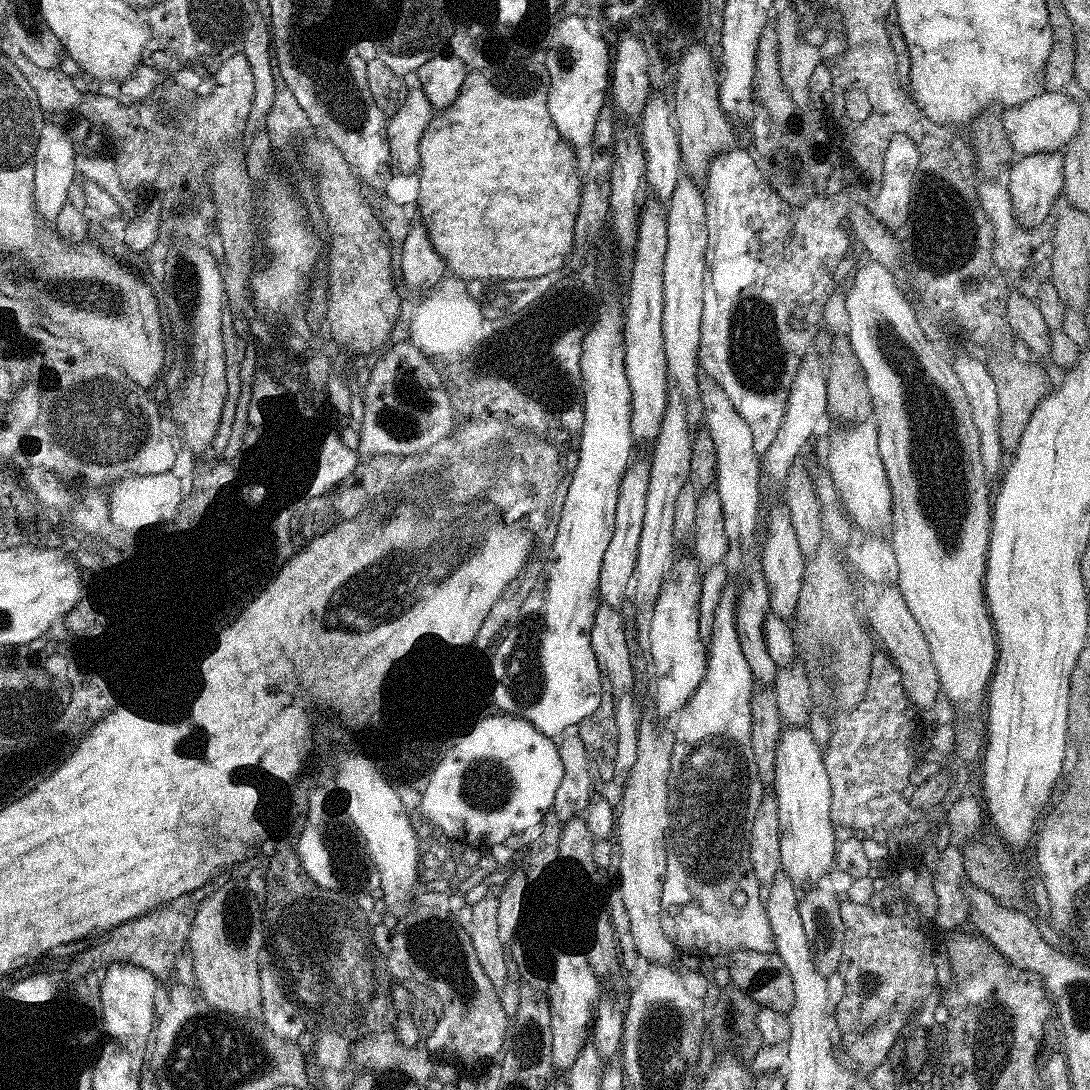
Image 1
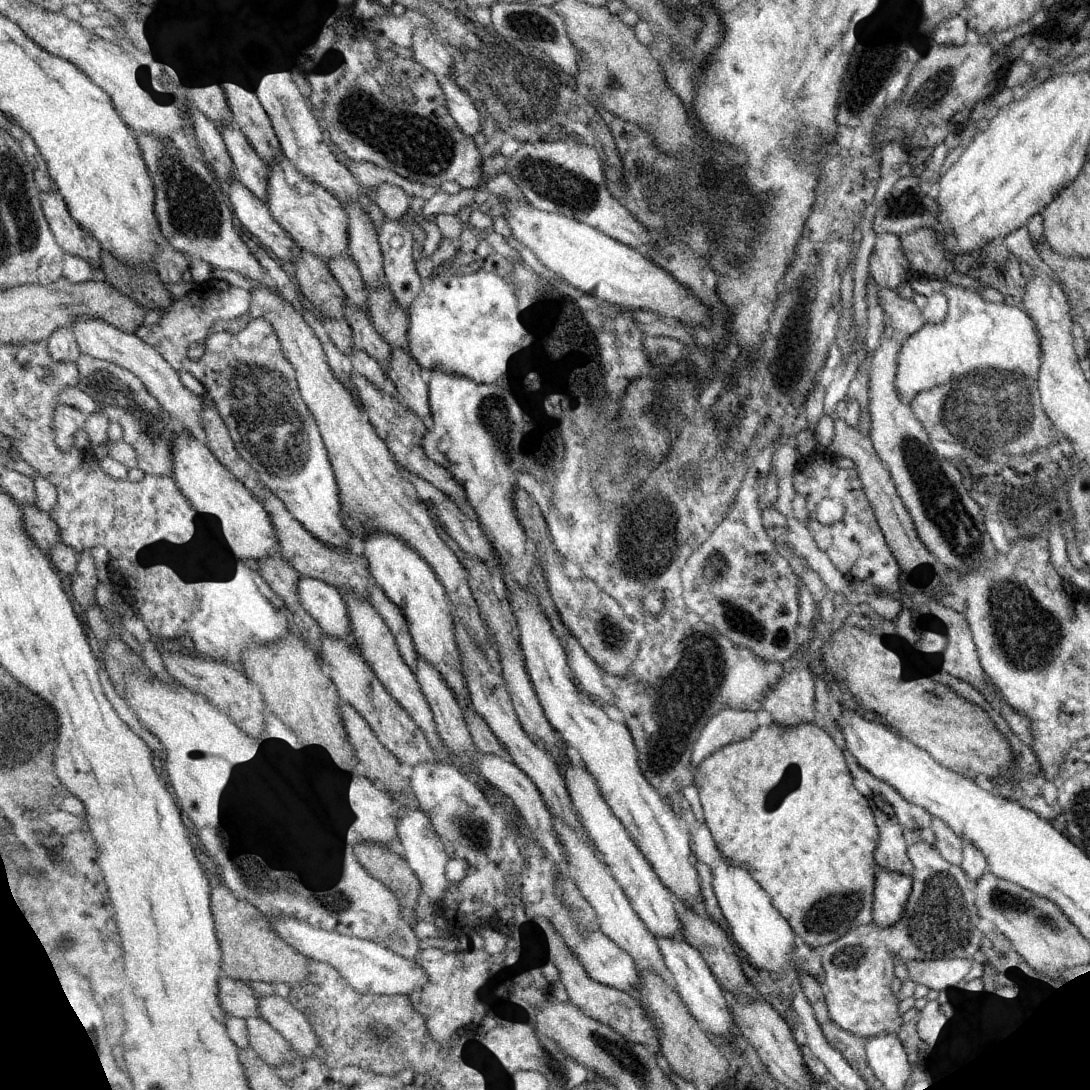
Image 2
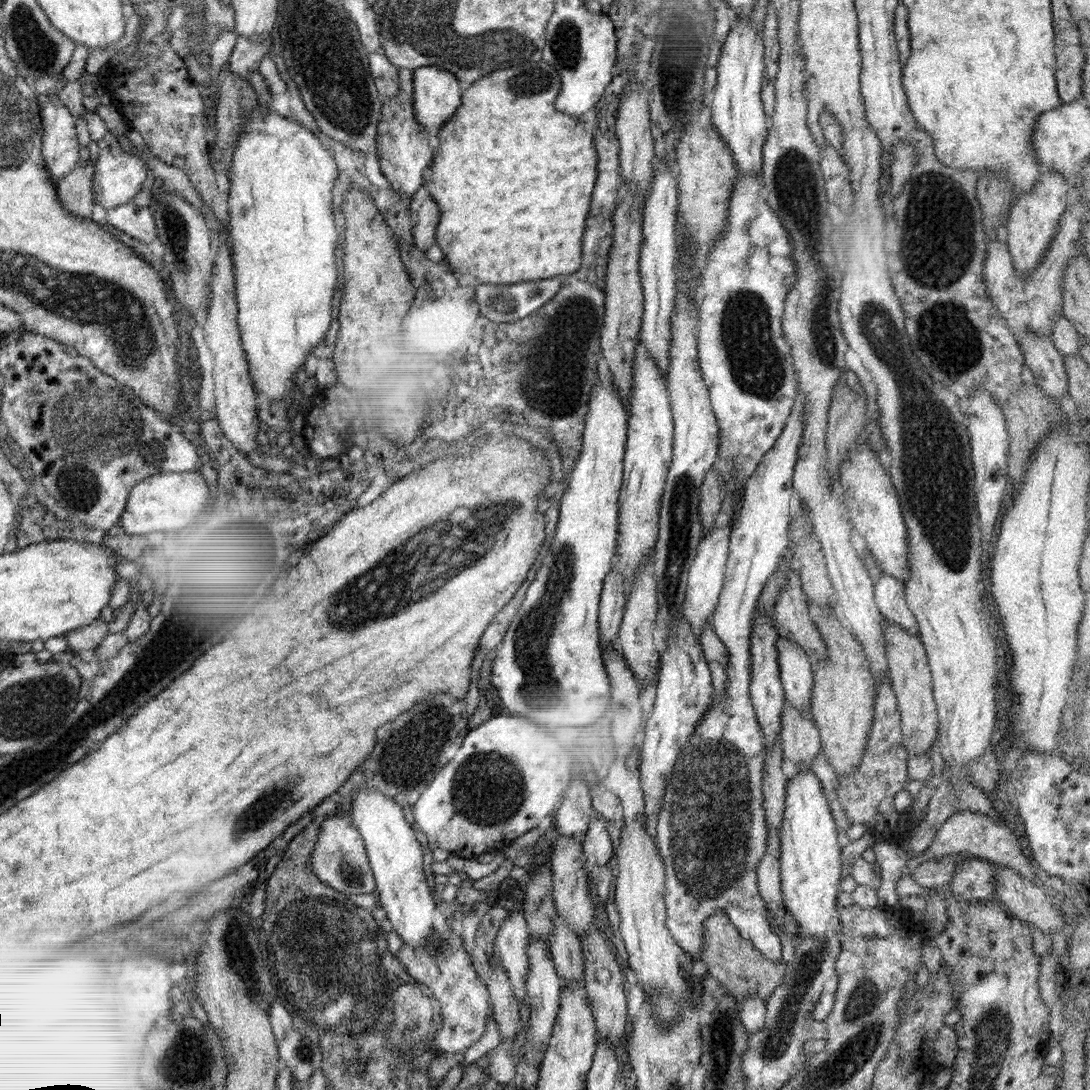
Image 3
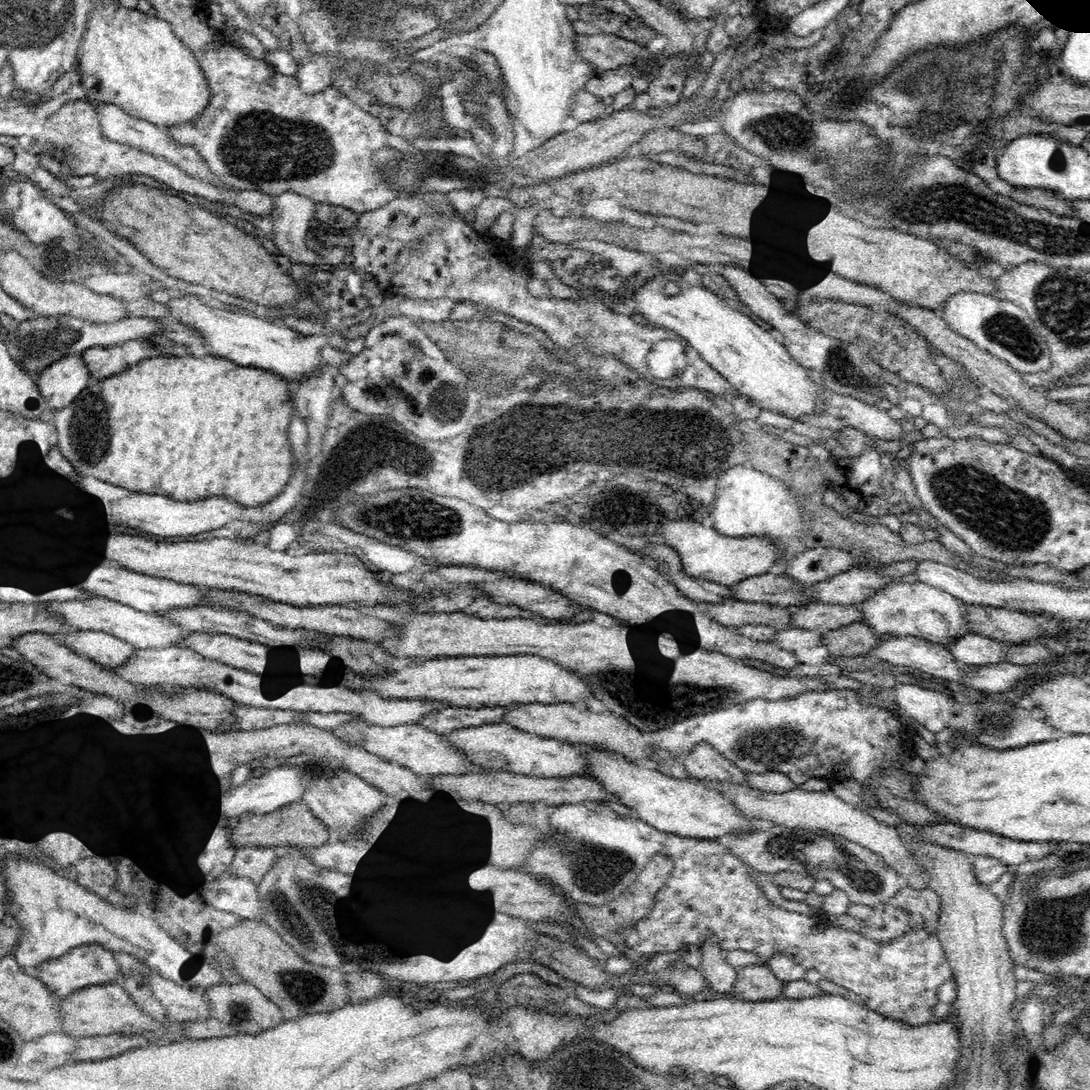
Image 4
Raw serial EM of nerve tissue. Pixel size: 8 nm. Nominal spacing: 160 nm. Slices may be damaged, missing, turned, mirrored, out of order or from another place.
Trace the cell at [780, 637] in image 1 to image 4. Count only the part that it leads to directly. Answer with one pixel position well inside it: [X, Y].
[495, 747]

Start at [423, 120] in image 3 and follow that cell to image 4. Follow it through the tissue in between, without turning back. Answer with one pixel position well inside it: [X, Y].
[63, 381]

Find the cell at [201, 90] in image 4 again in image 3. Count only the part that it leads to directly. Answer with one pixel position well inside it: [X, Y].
[86, 12]

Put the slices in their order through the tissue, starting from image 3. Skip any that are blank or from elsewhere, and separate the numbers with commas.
3, 1, 2, 4

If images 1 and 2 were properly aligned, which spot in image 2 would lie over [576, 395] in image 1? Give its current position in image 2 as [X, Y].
[600, 688]

